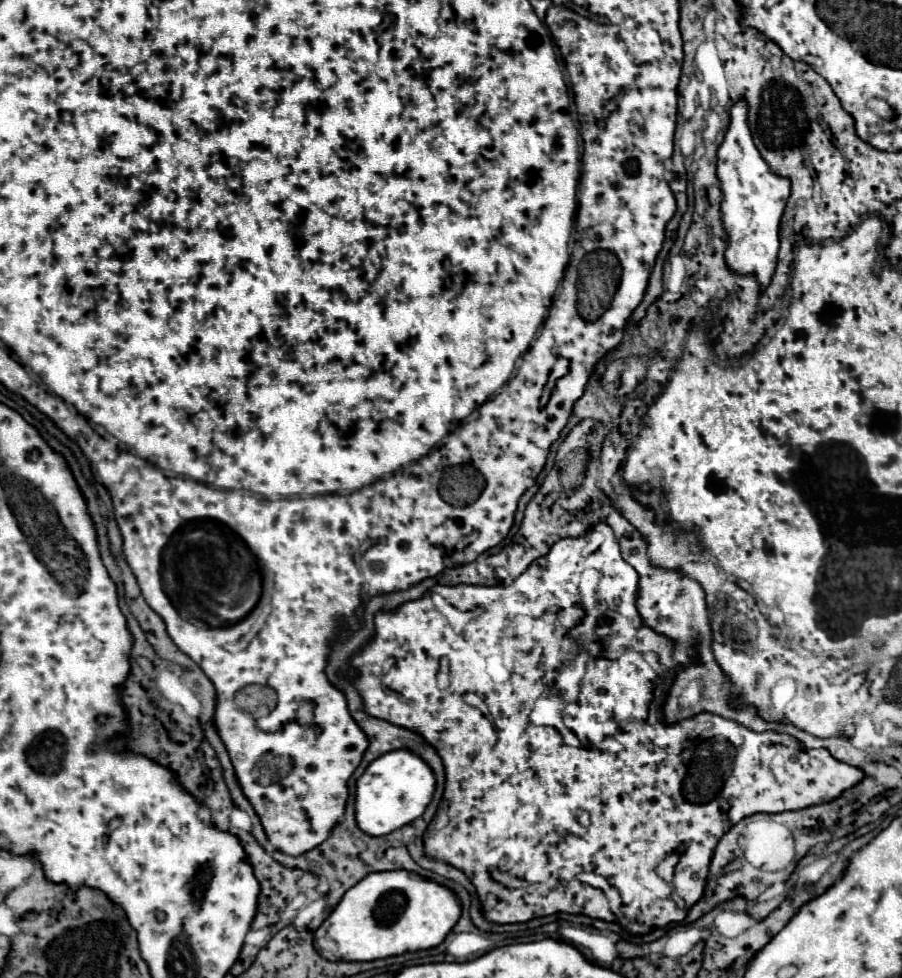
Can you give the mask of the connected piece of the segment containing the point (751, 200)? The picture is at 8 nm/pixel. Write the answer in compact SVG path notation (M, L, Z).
M739 99L729 111L729 127L725 139L717 149L717 179L721 183L721 221L727 231L725 265L737 275L753 275L761 287L767 289L777 265L779 253L779 225L785 203L791 195L789 177L779 177L763 161L755 149L751 129L747 125L747 101Z

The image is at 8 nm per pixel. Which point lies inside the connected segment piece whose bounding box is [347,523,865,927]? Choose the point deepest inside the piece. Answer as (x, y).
(512, 789)

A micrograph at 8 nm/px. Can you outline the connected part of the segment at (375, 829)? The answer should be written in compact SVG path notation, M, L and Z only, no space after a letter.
M405 749L385 753L383 757L377 757L357 779L355 821L359 829L363 829L363 833L371 833L371 837L387 835L421 817L433 797L433 789L433 771L421 757Z

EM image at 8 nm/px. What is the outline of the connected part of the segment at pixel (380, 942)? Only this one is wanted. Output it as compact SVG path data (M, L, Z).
M409 871L369 873L353 885L315 931L315 951L327 961L375 961L443 943L461 915L455 895Z

